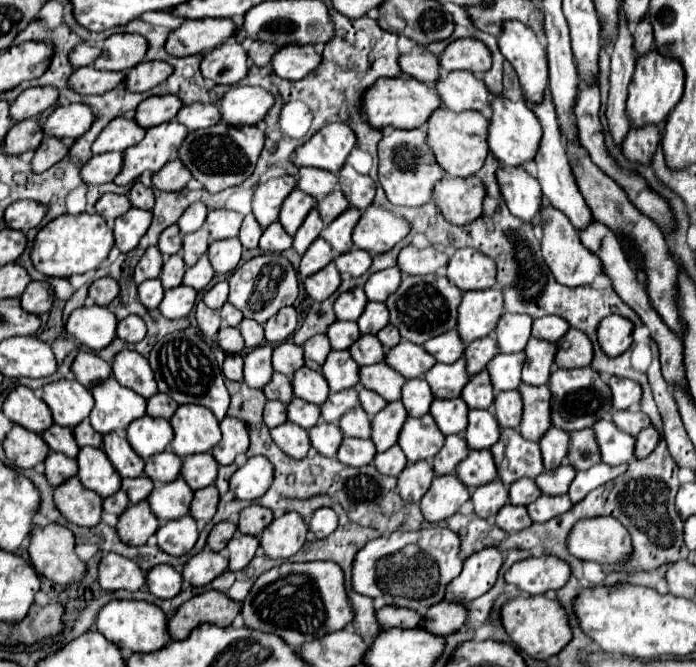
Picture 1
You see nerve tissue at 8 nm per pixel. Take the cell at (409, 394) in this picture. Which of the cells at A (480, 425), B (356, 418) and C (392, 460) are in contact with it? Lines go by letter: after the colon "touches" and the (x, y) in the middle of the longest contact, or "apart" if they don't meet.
A: apart
B: apart
C: apart

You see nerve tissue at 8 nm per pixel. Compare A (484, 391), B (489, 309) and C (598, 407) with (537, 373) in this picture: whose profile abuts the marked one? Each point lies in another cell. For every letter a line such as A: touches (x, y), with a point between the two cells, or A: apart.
A: apart
B: apart
C: touches (550, 375)

